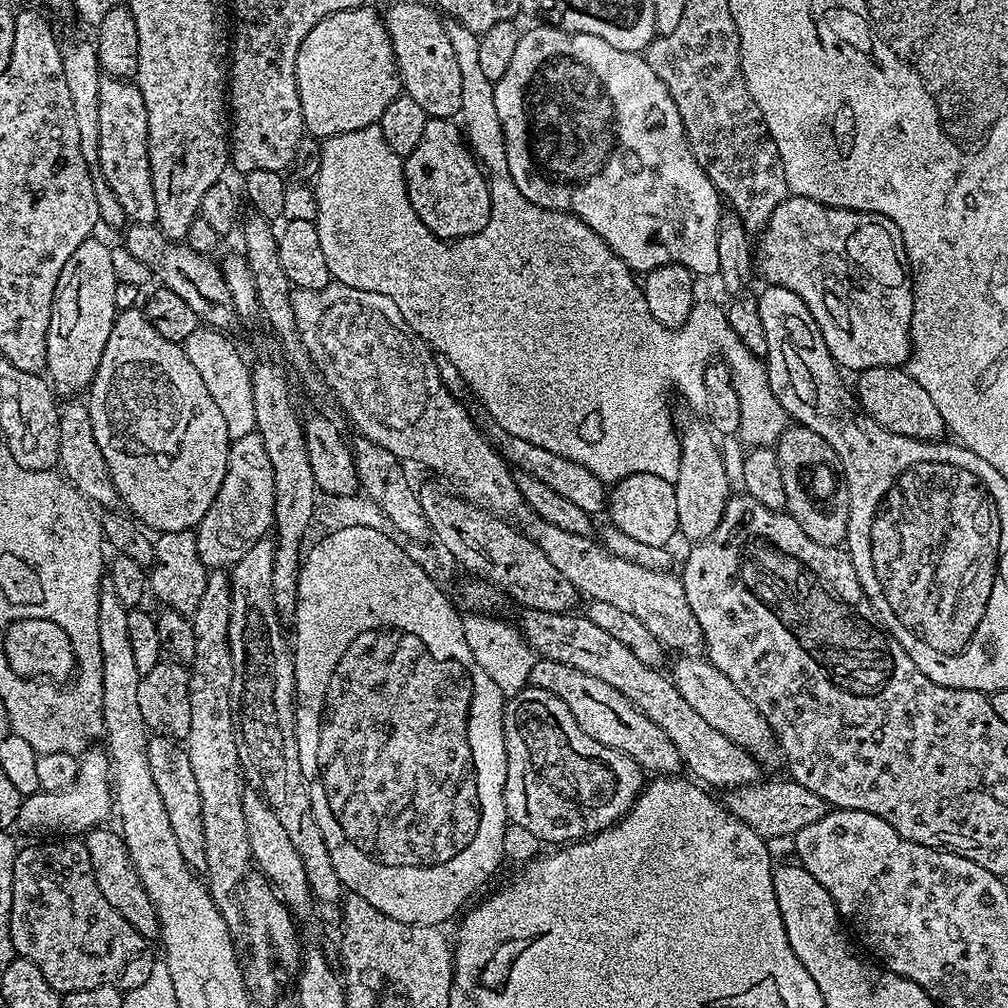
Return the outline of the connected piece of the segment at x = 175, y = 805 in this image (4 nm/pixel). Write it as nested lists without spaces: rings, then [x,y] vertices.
[[[152,734],[148,737],[146,758],[150,762],[154,786],[158,786],[158,794],[162,794],[162,803],[170,817],[170,830],[174,830],[178,850],[182,850],[182,856],[190,867],[204,870],[207,864],[206,837],[202,826],[202,797],[198,795],[198,781],[194,779],[194,769],[190,766],[187,751],[175,739]]]

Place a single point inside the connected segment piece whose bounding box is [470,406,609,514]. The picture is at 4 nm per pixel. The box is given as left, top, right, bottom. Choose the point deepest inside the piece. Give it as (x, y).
(577, 483)

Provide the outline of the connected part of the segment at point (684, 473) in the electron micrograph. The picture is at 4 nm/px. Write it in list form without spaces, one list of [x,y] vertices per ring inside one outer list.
[[[703,419],[688,420],[678,428],[680,437],[680,461],[678,462],[678,478],[675,483],[675,501],[678,502],[678,528],[679,535],[685,536],[688,542],[699,542],[706,537],[722,522],[722,514],[726,510],[730,499],[730,489],[726,478],[724,457],[720,451],[717,437],[710,431]]]

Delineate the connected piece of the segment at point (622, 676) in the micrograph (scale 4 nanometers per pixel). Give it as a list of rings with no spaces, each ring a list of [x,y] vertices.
[[[525,608],[519,614],[518,627],[537,657],[574,666],[614,686],[614,690],[618,690],[618,694],[622,694],[635,708],[642,710],[650,722],[658,722],[658,726],[666,730],[670,742],[678,746],[683,767],[689,768],[693,772],[691,775],[701,785],[712,790],[727,790],[740,788],[743,784],[755,784],[761,779],[761,765],[750,753],[742,750],[738,742],[730,742],[726,734],[714,730],[714,726],[708,725],[692,709],[690,702],[678,694],[671,679],[665,673],[663,676],[660,668],[651,668],[646,666],[646,662],[634,658],[634,654],[630,654],[622,642],[606,634],[606,630],[594,626],[587,614],[576,616],[572,612],[547,612],[533,608]]]

